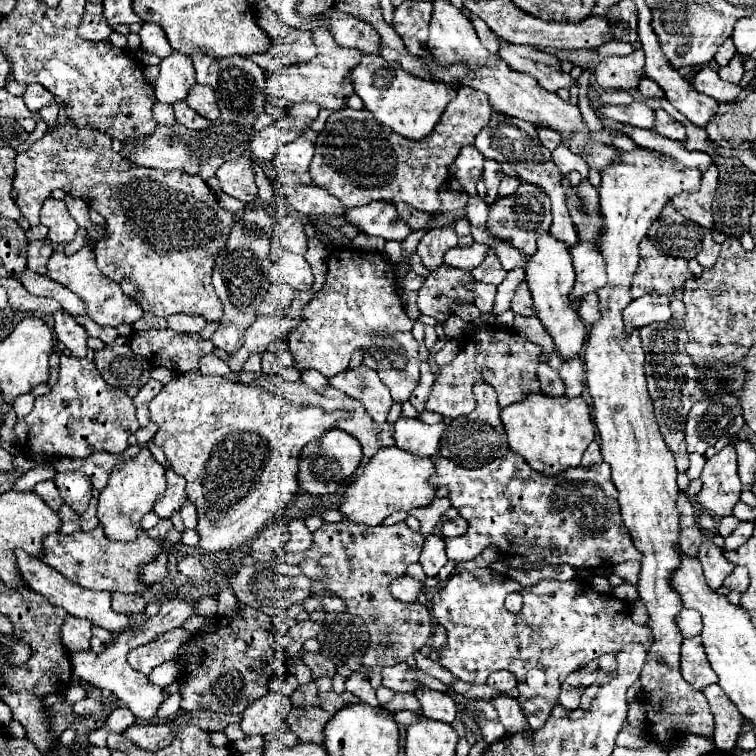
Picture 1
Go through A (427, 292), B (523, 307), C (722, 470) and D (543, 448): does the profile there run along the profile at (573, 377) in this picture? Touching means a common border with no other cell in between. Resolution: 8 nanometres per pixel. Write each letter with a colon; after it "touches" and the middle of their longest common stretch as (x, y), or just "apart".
A: apart
B: apart
C: apart
D: touches (572, 397)

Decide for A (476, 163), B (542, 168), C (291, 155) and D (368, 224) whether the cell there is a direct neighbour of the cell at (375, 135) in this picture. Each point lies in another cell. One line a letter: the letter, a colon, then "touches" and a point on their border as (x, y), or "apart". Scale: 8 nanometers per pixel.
A: touches (454, 159)
B: touches (482, 128)
C: touches (313, 157)
D: touches (373, 201)

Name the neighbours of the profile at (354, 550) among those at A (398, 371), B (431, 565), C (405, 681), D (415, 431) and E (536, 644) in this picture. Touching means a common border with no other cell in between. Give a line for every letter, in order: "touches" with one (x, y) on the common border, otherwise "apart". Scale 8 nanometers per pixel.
A: apart
B: touches (421, 549)
C: touches (394, 664)
D: apart
E: touches (430, 614)

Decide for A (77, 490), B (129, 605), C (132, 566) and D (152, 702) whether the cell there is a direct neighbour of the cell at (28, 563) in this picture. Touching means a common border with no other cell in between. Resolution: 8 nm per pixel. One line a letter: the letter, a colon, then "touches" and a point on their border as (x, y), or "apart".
A: apart
B: touches (117, 611)
C: touches (71, 579)
D: touches (121, 631)

